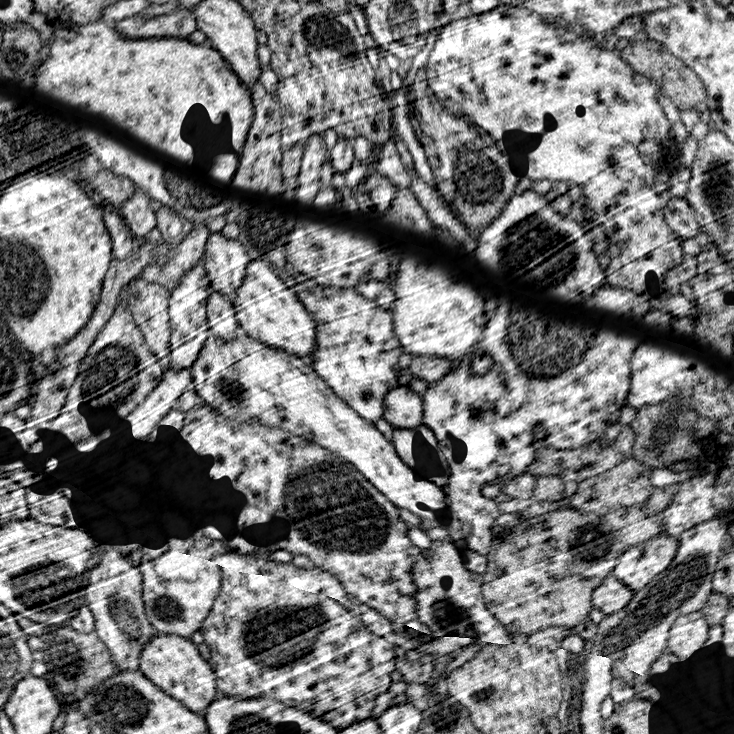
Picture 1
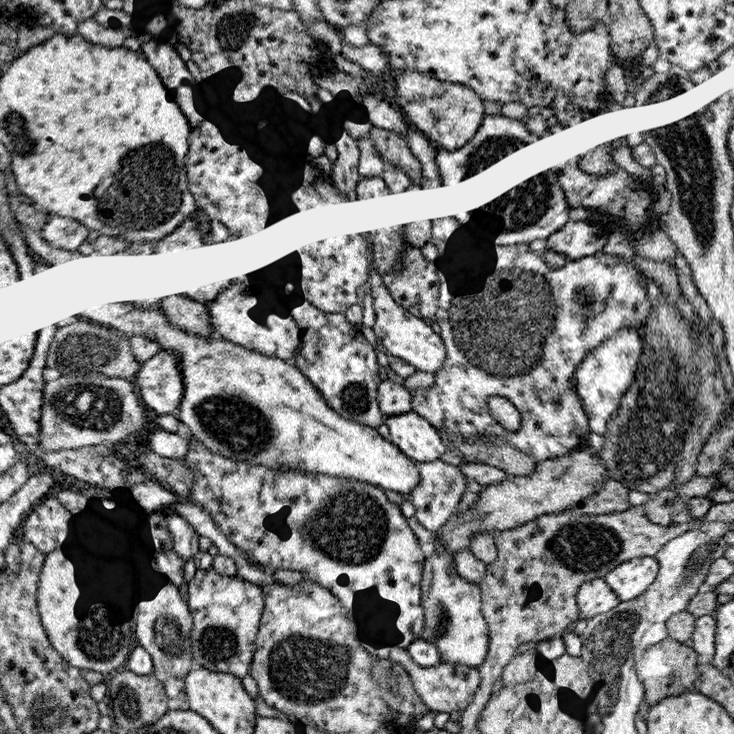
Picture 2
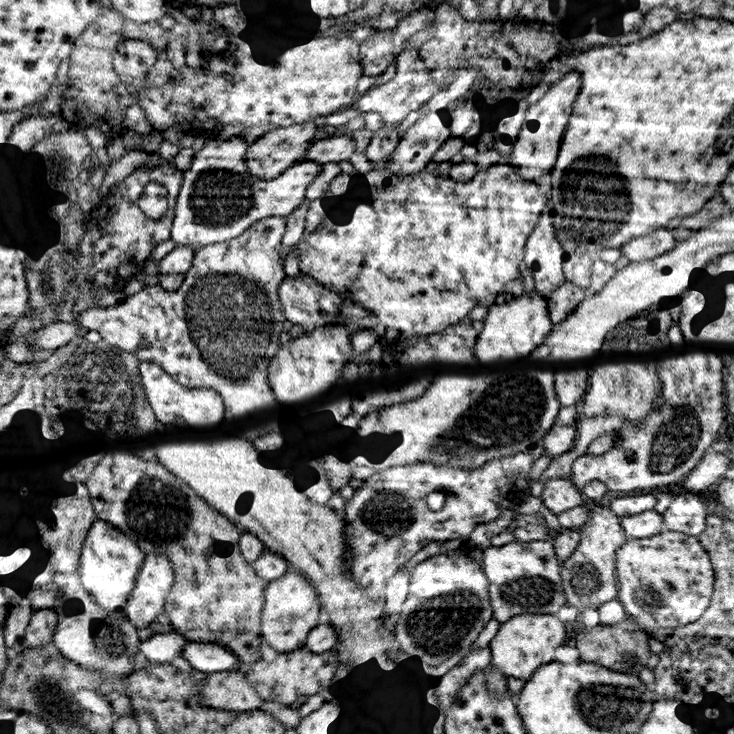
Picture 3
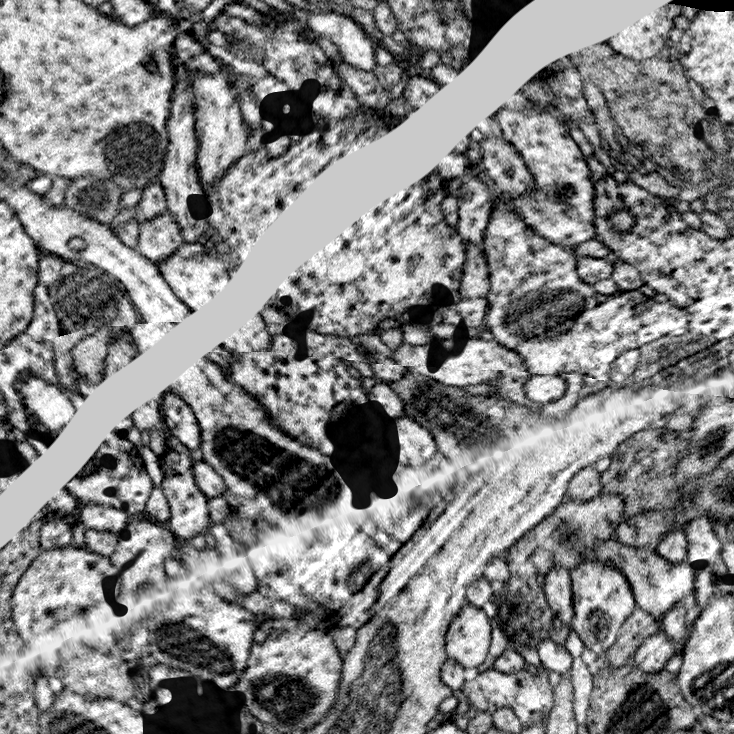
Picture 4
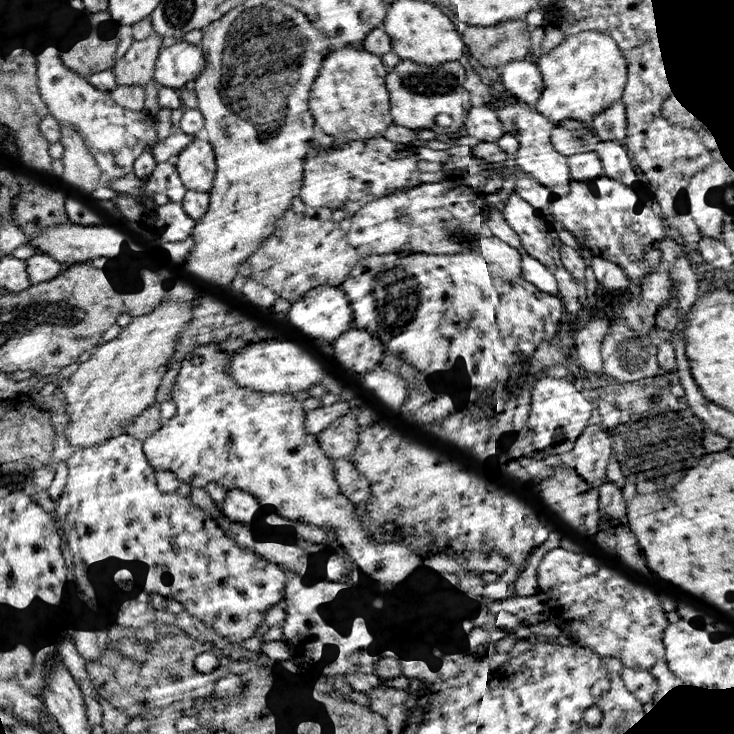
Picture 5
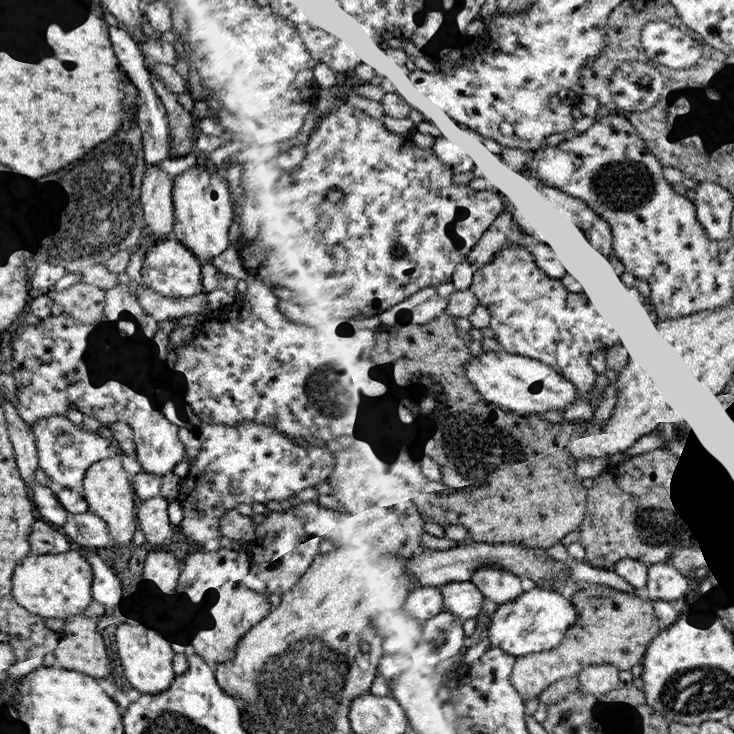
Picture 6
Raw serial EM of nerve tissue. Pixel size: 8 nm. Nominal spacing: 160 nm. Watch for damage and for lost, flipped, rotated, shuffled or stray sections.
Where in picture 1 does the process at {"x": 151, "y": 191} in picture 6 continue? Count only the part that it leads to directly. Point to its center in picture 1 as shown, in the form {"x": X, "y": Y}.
{"x": 220, "y": 318}

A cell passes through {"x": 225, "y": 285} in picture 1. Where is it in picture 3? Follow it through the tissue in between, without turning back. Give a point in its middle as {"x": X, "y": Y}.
{"x": 544, "y": 255}

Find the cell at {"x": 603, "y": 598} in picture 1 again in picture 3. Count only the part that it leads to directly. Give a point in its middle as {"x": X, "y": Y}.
{"x": 154, "y": 582}

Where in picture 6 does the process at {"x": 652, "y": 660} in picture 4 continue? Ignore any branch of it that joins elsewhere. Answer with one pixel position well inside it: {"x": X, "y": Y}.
{"x": 598, "y": 680}

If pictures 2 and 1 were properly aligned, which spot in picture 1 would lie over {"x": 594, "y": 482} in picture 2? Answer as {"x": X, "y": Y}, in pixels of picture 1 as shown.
{"x": 613, "y": 464}

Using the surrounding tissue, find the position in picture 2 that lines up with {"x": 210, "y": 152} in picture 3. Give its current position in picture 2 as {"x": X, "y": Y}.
{"x": 517, "y": 114}

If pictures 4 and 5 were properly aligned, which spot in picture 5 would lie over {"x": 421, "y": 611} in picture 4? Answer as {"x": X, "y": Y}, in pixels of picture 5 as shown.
{"x": 245, "y": 174}

